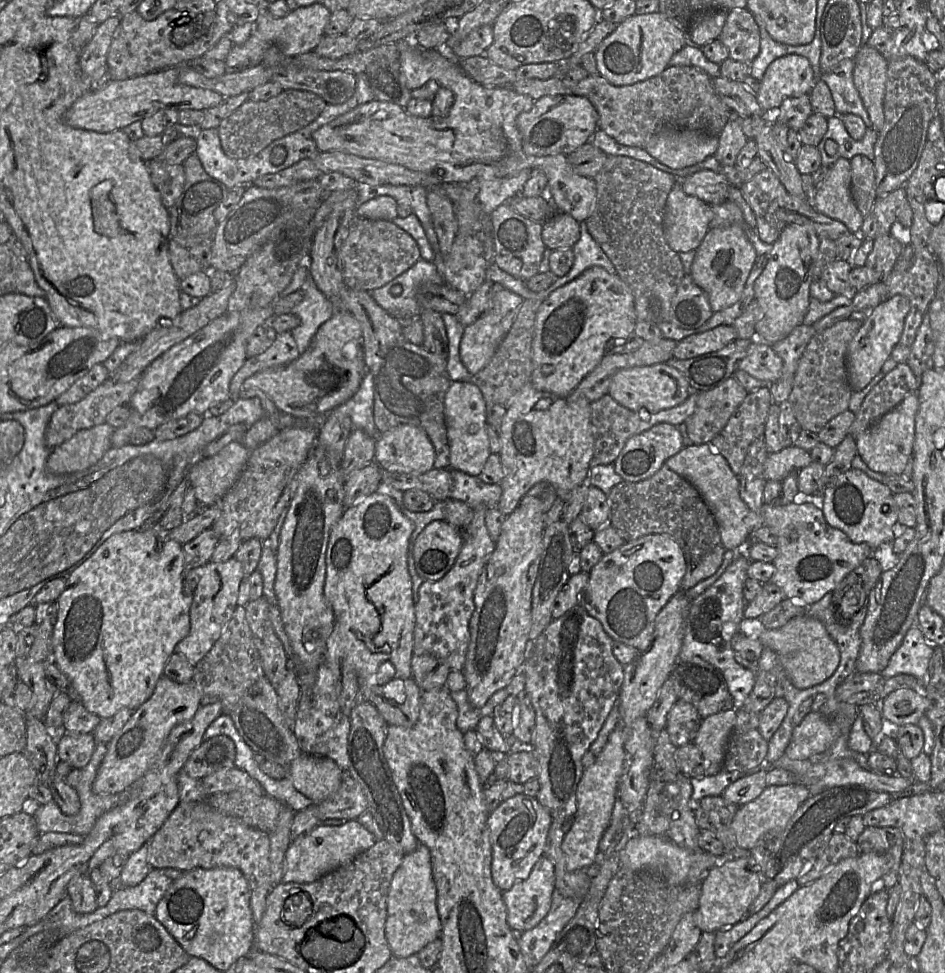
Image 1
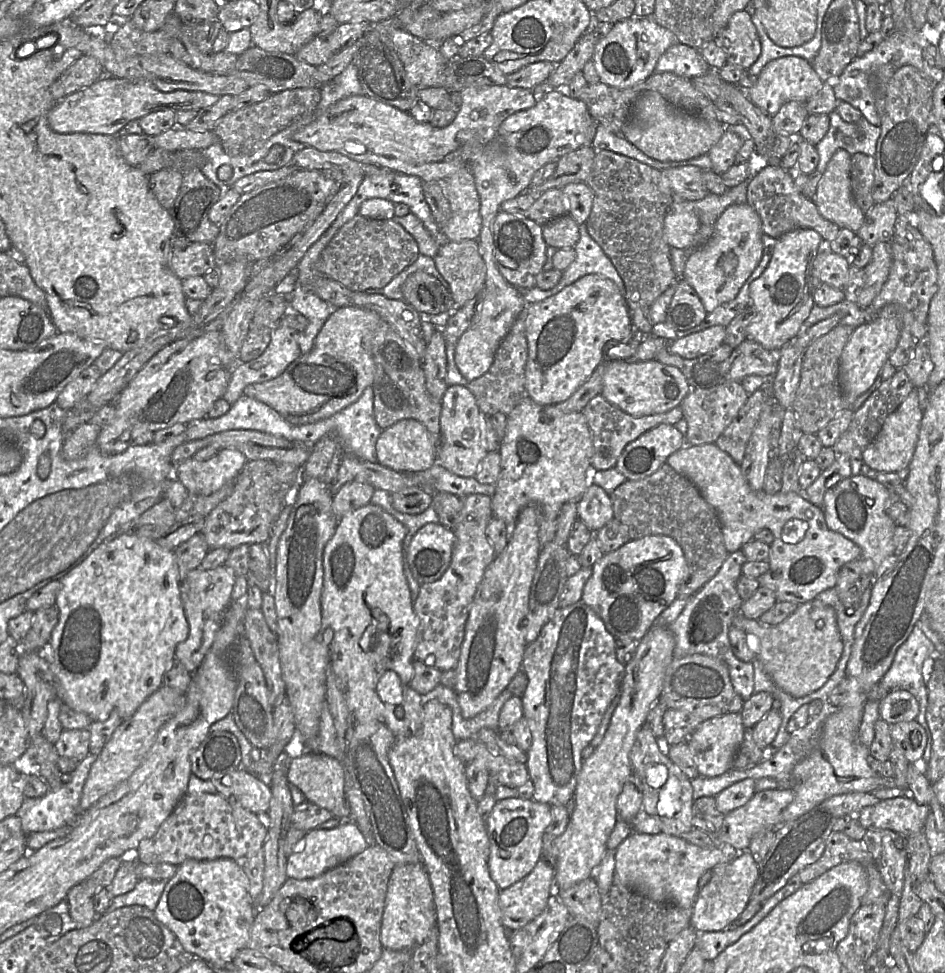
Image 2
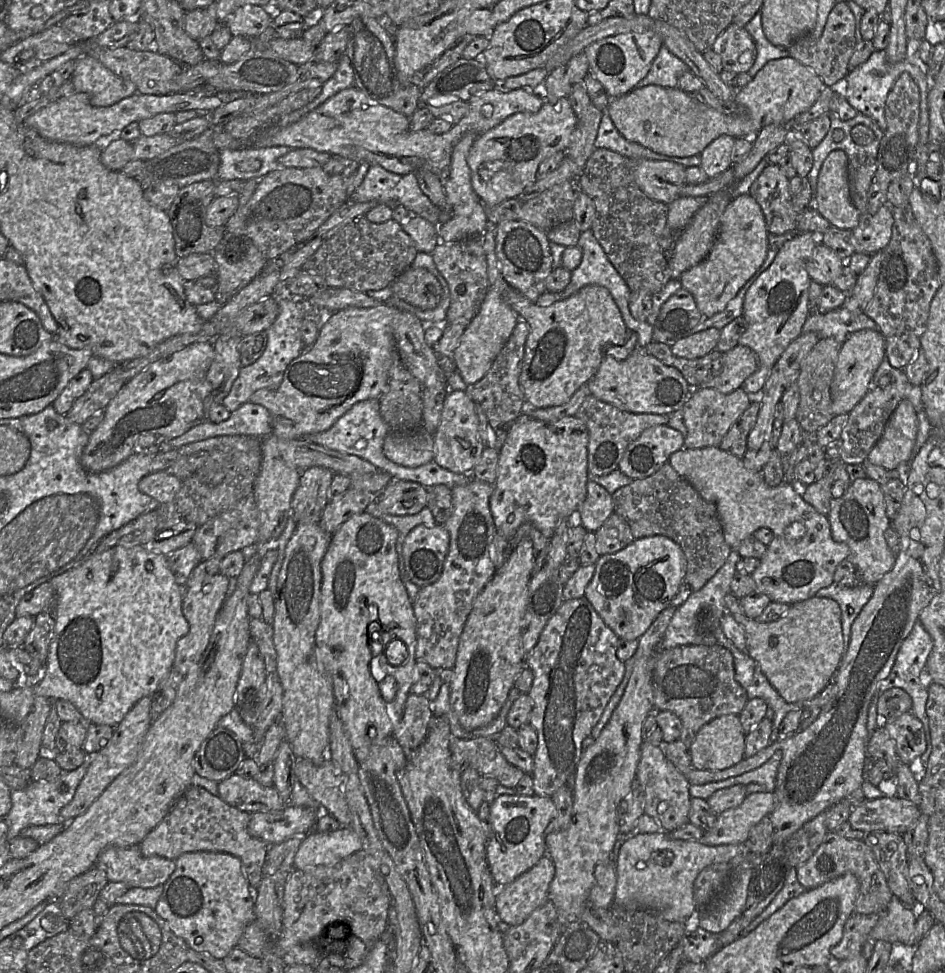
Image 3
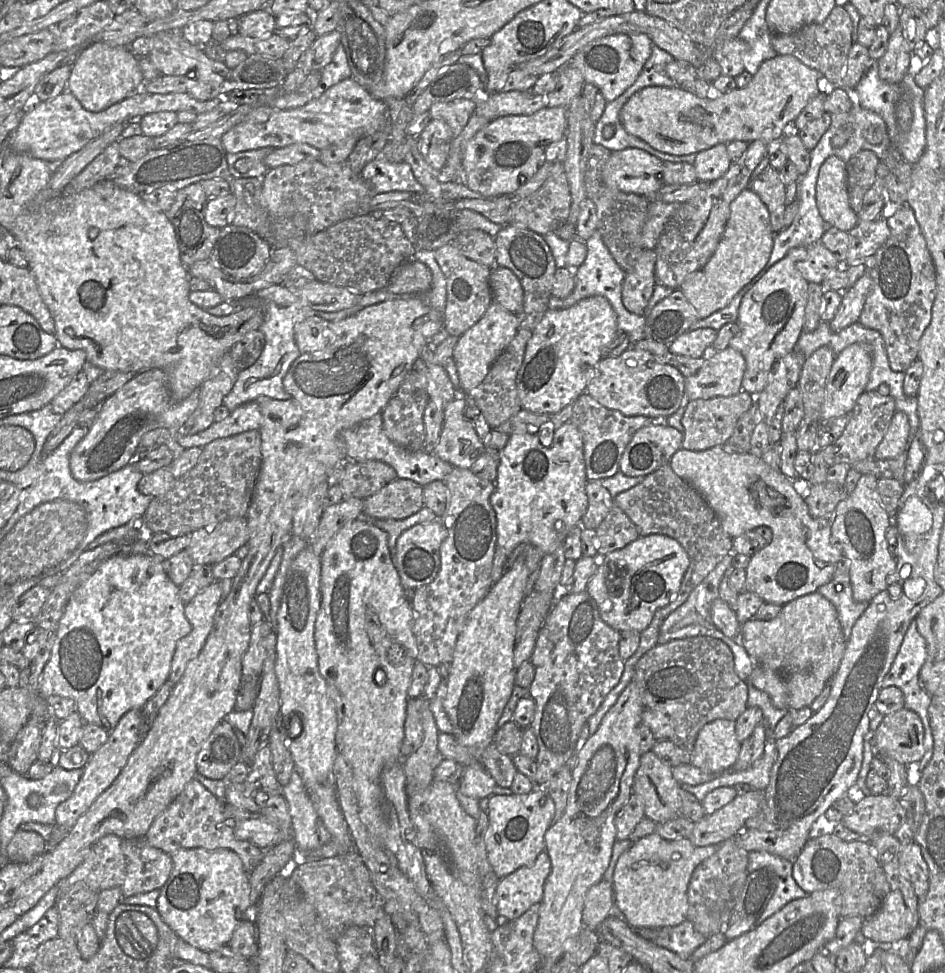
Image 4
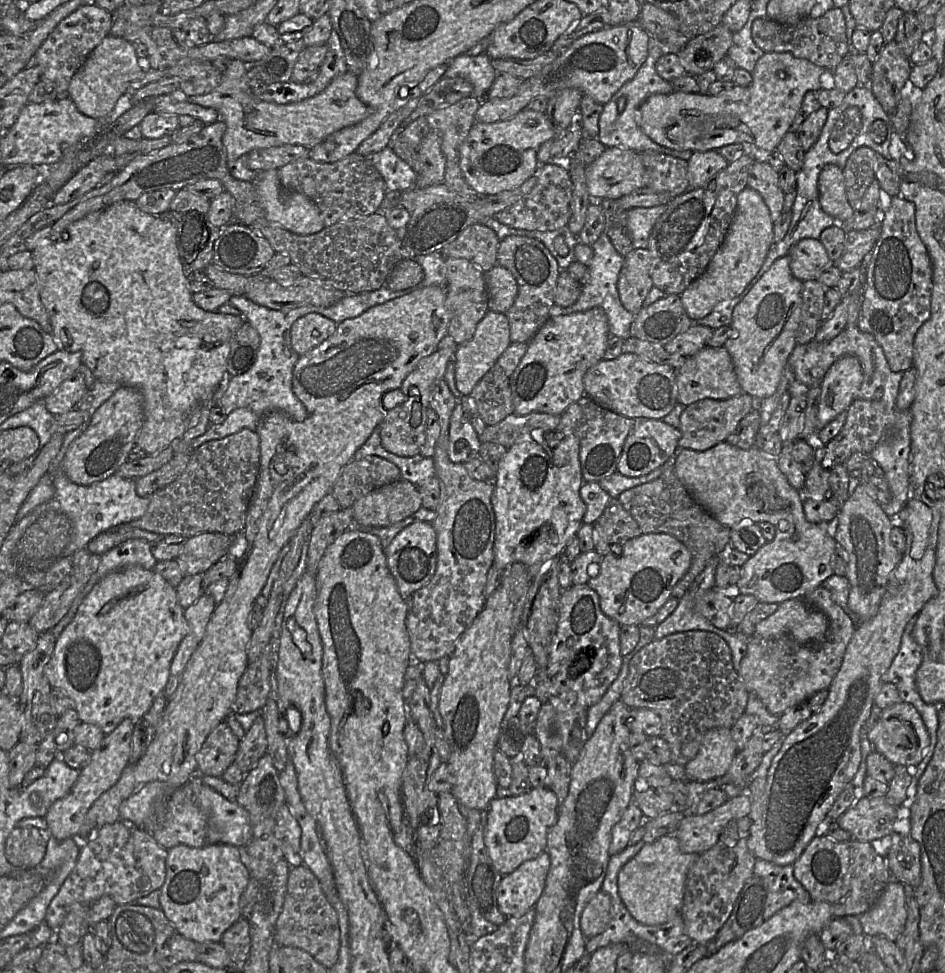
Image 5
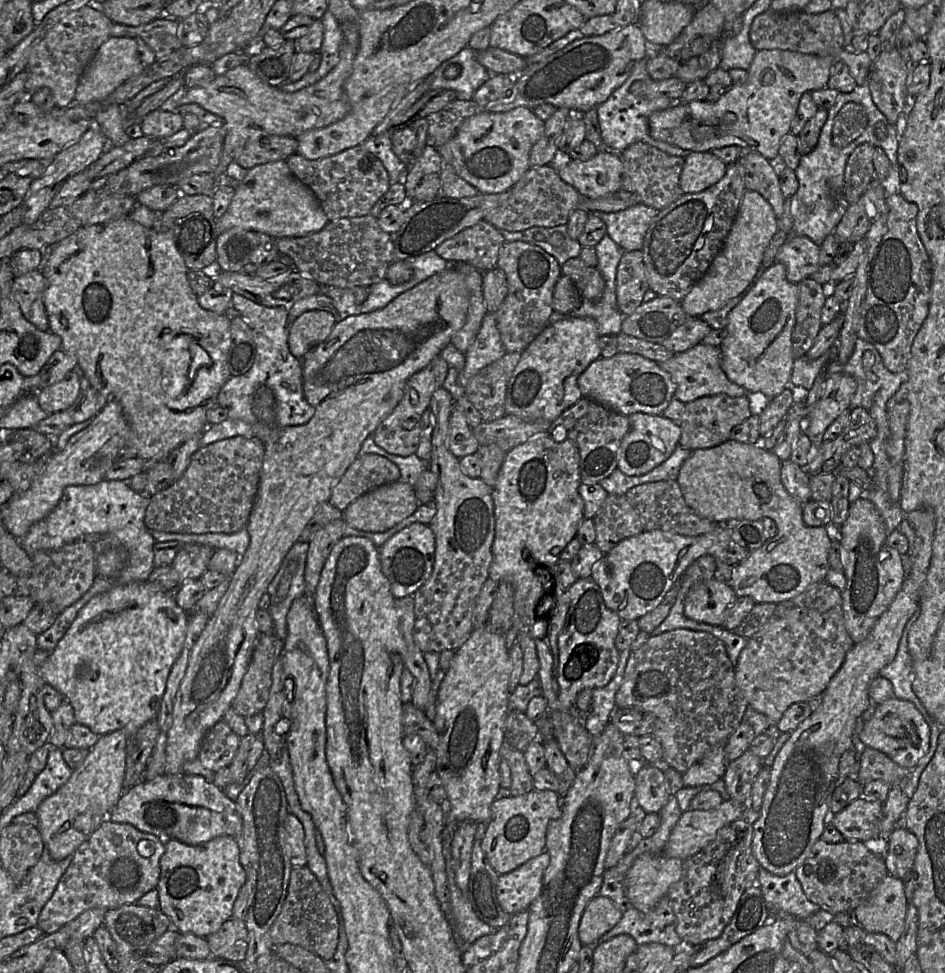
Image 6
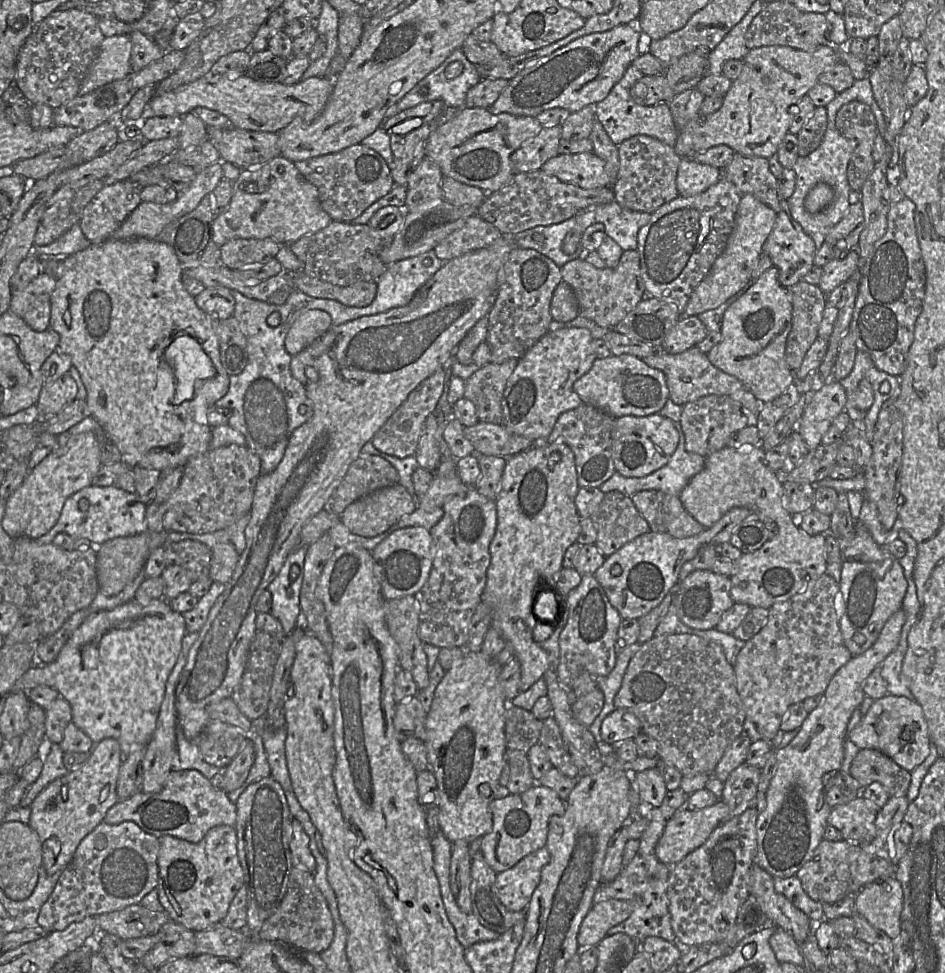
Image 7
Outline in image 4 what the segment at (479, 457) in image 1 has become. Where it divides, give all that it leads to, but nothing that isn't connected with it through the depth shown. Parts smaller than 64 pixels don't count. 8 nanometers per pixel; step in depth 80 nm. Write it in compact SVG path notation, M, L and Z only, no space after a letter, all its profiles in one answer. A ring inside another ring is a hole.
M455 398L443 409L443 424L439 441L433 451L453 467L470 469L484 450L472 422L466 417L465 398Z

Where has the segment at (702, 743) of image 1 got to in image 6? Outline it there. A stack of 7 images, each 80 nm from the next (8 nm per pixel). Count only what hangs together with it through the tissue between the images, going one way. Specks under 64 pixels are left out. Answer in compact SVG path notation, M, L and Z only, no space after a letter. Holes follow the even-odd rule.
M725 745L714 746L700 761L682 775L684 787L709 786L723 779L727 769Z

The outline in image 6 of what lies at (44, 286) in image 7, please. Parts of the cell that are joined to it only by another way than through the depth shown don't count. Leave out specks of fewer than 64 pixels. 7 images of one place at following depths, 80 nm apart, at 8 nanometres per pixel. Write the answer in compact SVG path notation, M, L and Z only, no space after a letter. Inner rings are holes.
M40 270L14 277L11 294L23 316L41 331L49 331L49 320L44 305L47 281Z

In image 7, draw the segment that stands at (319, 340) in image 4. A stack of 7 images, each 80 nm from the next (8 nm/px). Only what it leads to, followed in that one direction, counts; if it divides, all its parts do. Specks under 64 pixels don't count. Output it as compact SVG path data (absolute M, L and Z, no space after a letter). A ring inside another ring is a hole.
M313 309L302 313L289 330L286 351L295 356L332 327L330 315L323 310Z

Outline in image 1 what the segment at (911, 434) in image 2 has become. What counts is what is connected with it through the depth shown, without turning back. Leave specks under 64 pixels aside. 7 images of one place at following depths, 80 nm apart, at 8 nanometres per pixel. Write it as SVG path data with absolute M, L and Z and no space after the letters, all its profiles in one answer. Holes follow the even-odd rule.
M917 392L907 395L873 426L856 436L857 453L871 470L883 475L900 475L904 472L913 453L915 417L918 408L919 398Z

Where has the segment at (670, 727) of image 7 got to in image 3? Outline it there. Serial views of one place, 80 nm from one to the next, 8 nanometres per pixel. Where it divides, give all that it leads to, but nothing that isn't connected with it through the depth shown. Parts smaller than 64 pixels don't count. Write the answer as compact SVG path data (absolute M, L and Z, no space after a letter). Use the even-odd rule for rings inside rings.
M685 645L672 649L660 649L655 655L652 671L652 687L655 710L673 712L682 723L679 740L690 748L697 732L711 720L724 715L739 715L747 701L747 691L736 681L731 652L719 645Z

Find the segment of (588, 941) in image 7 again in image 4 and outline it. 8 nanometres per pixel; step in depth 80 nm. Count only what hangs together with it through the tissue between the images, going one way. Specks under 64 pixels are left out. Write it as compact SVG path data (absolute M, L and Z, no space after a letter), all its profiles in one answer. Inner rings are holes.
M604 879L589 889L582 912L583 927L597 931L598 926L609 916L613 895L613 884Z

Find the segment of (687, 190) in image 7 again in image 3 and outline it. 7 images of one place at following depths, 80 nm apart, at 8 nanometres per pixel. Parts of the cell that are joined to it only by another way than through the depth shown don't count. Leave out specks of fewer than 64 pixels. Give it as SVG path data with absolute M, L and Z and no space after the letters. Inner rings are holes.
M721 135L702 151L700 167L708 178L720 175L733 165L731 153L735 140L732 136Z

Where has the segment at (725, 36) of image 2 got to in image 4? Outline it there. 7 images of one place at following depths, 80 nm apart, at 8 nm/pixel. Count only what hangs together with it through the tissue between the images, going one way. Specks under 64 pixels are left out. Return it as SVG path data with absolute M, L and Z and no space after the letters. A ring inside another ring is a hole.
M738 37L716 42L713 57L721 67L721 75L736 77L741 74L745 70L743 58L747 51L748 45Z

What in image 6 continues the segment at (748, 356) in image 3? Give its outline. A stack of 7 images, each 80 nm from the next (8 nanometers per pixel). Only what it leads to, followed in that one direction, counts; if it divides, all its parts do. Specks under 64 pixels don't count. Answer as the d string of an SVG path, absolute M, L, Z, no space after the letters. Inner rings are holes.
M699 343L691 349L675 354L670 359L658 364L669 373L676 384L674 398L684 404L704 396L724 394L729 397L741 397L748 394L743 387L732 382L722 370L720 347Z

